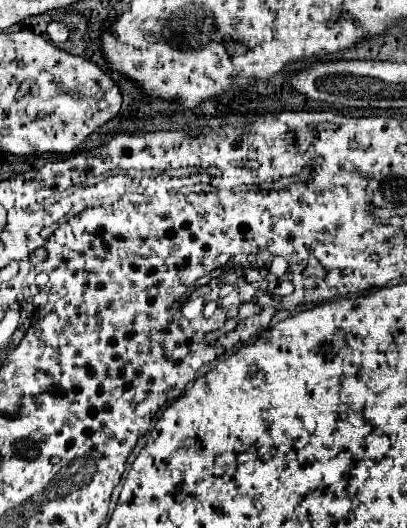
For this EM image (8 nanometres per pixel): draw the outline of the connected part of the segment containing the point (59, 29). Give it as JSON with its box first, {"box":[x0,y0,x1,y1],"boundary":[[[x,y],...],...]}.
{"box":[47,21,69,45],"boundary":[[[53,21],[53,23],[47,25],[47,33],[49,33],[49,39],[59,45],[59,43],[65,43],[67,41],[69,27],[65,23],[61,23],[61,21]]]}

